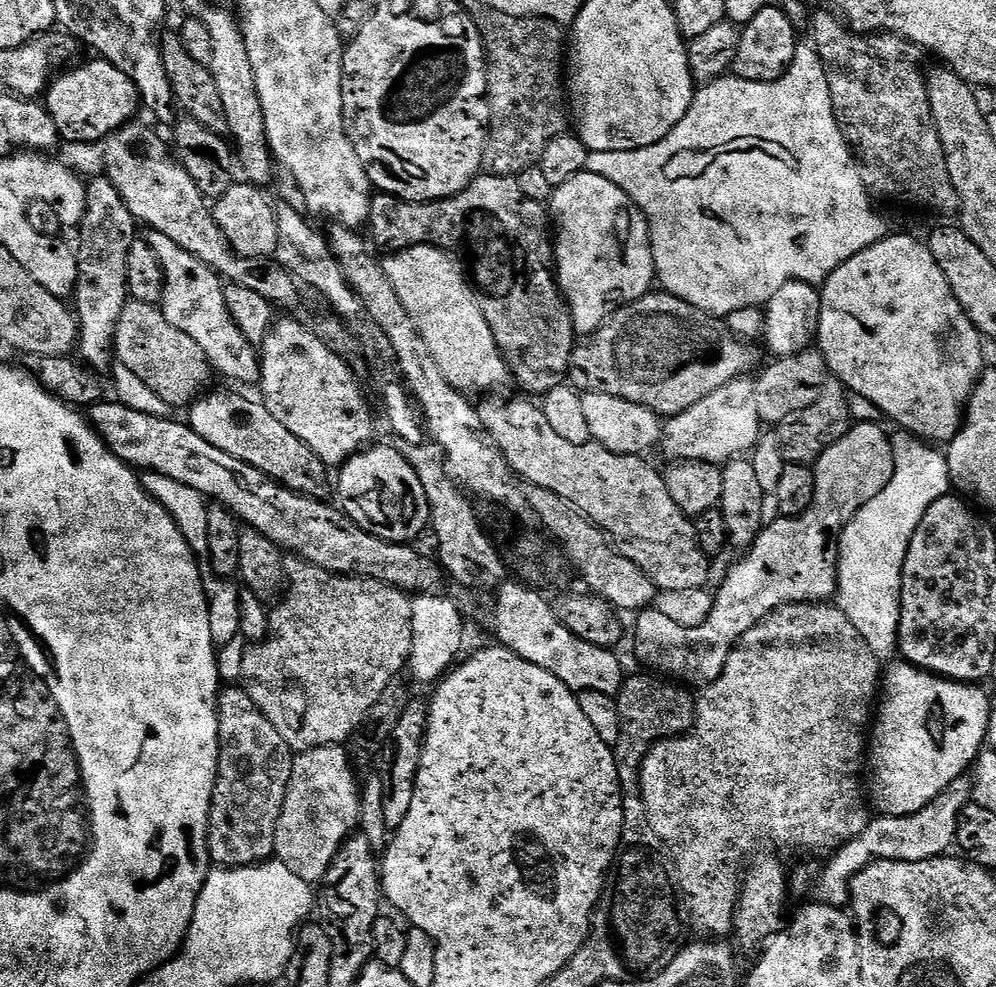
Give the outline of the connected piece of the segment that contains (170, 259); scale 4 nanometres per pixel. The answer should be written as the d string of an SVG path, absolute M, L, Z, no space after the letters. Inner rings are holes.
M149 231L146 239L164 275L164 293L158 307L164 311L166 322L170 322L170 326L178 326L182 334L190 334L190 338L202 346L206 358L219 375L221 372L228 380L255 385L260 379L260 352L257 345L251 344L242 330L238 330L234 318L230 318L221 277L213 268L206 266L206 262L182 250L178 242L166 238L166 234Z

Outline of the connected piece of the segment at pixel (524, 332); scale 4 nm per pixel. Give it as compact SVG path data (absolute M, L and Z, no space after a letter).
M480 174L477 175L475 180L471 180L461 192L453 196L447 196L444 200L410 202L409 200L403 200L397 196L376 194L373 195L372 198L370 214L368 215L368 224L370 225L370 229L372 228L373 237L371 236L371 239L374 241L374 244L374 239L376 239L378 247L388 248L384 250L399 250L428 244L432 248L443 248L444 251L449 254L461 252L461 254L468 259L466 268L470 273L471 283L474 285L476 301L480 303L482 314L486 314L486 322L490 322L490 331L494 334L494 342L498 342L500 353L504 355L504 361L508 363L511 379L513 381L517 380L526 391L533 392L533 394L528 394L536 398L543 398L550 390L554 390L554 386L558 386L568 380L568 367L570 366L572 351L575 350L578 343L578 333L572 321L568 303L564 300L564 293L561 292L560 285L556 282L556 274L554 271L554 236L550 231L550 216L546 211L545 205L534 202L530 198L526 198L526 194L522 194L522 190L519 188L515 178L511 176L489 176L487 174Z

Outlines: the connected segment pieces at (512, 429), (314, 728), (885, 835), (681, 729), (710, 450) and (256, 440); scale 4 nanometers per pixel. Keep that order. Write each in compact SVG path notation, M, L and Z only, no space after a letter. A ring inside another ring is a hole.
M489 395L478 404L482 426L490 434L498 450L502 450L506 462L521 481L542 486L542 490L554 490L558 498L566 498L566 502L573 504L585 518L592 521L623 556L630 558L634 566L643 570L660 592L698 590L709 583L710 558L696 541L696 525L686 513L678 510L678 506L674 506L674 498L670 498L666 490L663 475L659 471L656 473L644 461L647 459L623 456L595 442L574 446L574 442L565 442L552 429L550 422L546 422L546 414L539 403L531 399L499 400L496 396L499 395Z
M299 558L285 559L284 575L286 591L279 603L275 605L277 608L271 609L268 618L268 636L262 641L248 644L246 658L242 658L240 684L244 693L252 699L254 706L258 706L258 710L262 710L262 714L274 726L274 730L278 730L278 734L282 734L282 738L286 738L293 753L299 754L311 748L325 748L331 744L343 745L348 742L344 740L351 741L355 737L360 729L360 724L370 714L371 707L381 698L382 692L400 676L399 672L405 671L408 656L412 653L412 639L414 638L412 600L409 593L399 588L391 588L389 584L383 584L377 580L365 580L362 576L342 576L338 572L328 572L322 566Z
M961 778L950 782L950 786L946 786L946 790L942 790L942 794L938 794L938 798L934 798L925 808L918 810L913 816L881 816L869 819L866 830L862 830L862 834L858 834L858 838L854 838L848 844L835 849L831 853L828 865L824 868L824 873L819 873L818 879L814 884L815 899L822 904L829 904L835 908L844 908L850 900L850 886L852 879L861 872L866 866L870 866L876 860L897 860L898 862L922 862L929 860L935 856L943 856L955 845L956 831L958 830L958 818L962 814L962 810L972 800L972 780Z
M652 674L644 675L648 676L629 675L621 686L620 692L614 698L620 715L620 737L614 746L614 751L618 772L622 778L627 777L628 772L639 773L640 764L653 744L656 744L659 740L670 740L674 736L683 736L684 733L689 732L692 723L696 720L696 700L687 687L667 678L657 678Z
M741 378L722 386L722 390L714 390L710 398L702 398L702 402L690 406L690 410L671 417L662 428L662 449L664 448L665 454L672 462L705 460L723 466L730 460L751 453L761 435L762 425L758 418L758 409L754 406L754 379Z
M211 392L201 396L187 409L186 423L194 430L194 434L199 434L205 442L210 442L210 446L218 446L218 450L238 458L238 462L246 462L254 466L254 470L262 470L262 474L271 480L277 480L291 492L313 498L327 497L329 465L322 463L318 454L306 446L306 442L294 438L294 434L290 434L290 430L286 430L286 426L282 426L282 422L278 422L278 418L274 418L274 414L270 414L270 410L266 410L259 399L247 400L236 392Z

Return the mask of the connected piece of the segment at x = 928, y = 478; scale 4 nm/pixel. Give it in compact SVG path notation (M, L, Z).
M903 430L895 434L891 437L894 478L844 527L836 554L838 607L854 622L854 630L866 638L866 646L881 662L891 661L898 652L902 566L910 538L914 538L914 530L918 530L926 510L938 498L949 495L952 483L947 455L939 447Z

